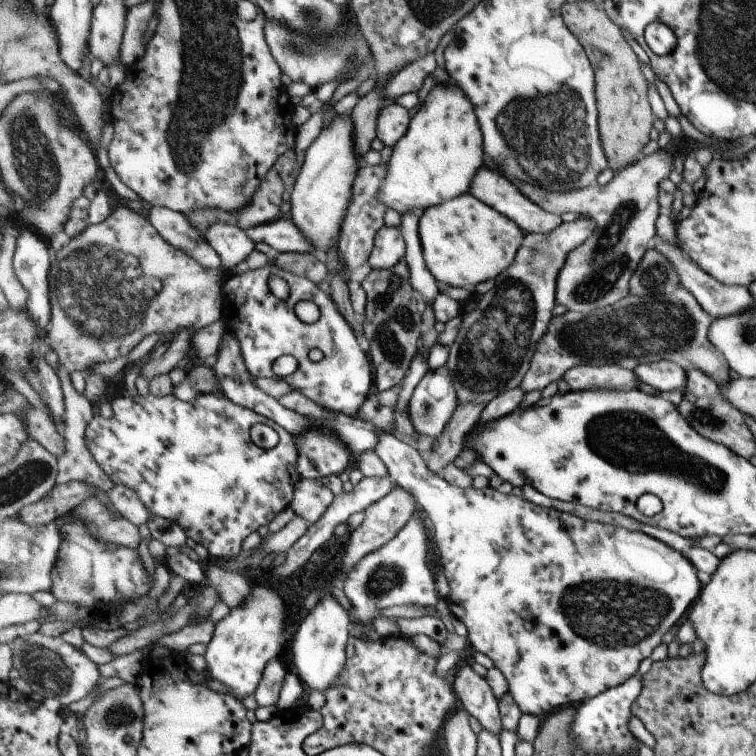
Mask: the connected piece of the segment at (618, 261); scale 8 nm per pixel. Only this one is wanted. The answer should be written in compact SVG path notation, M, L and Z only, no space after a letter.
M660 148L653 154L643 156L635 164L631 164L631 166L614 174L612 180L605 185L601 186L596 183L583 188L583 190L561 192L561 194L547 192L543 188L537 188L533 184L525 184L523 180L509 178L507 174L504 174L527 198L541 206L543 210L559 214L559 216L563 213L574 212L577 216L595 220L595 224L597 224L595 234L569 253L567 262L559 275L556 304L565 306L571 312L588 313L607 308L607 306L613 306L631 294L631 277L638 270L646 252L650 250L649 242L657 236L655 224L657 224L657 218L659 218L662 210L662 205L659 204L659 186L663 184L663 180L667 180L672 170L673 157L664 148Z

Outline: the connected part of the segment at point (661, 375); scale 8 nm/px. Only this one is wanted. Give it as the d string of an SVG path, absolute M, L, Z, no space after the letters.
M669 360L657 362L643 362L635 368L634 373L648 384L659 390L661 395L675 390L686 390L688 386L688 371L679 364Z

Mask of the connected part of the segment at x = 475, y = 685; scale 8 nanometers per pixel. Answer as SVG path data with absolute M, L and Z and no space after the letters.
M466 656L453 682L459 706L478 719L483 728L493 732L495 736L501 736L504 724L498 698L486 676L481 676L477 670L473 670L469 661Z

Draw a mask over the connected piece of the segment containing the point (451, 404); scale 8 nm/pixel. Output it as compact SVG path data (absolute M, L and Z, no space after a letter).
M449 366L429 370L411 398L411 420L416 432L435 440L451 422L460 400Z

